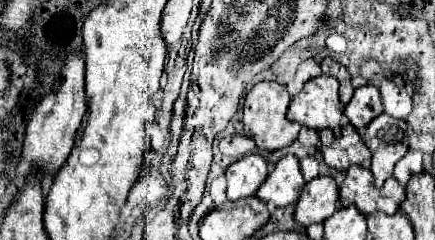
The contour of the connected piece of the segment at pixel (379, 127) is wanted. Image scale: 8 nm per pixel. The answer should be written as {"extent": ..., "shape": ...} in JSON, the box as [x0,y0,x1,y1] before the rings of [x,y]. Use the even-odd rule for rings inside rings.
{"extent":[362,114,408,188],"shape":[[[380,114],[362,130],[362,140],[372,152],[374,184],[382,188],[386,178],[392,176],[396,162],[408,152],[408,124]]]}

